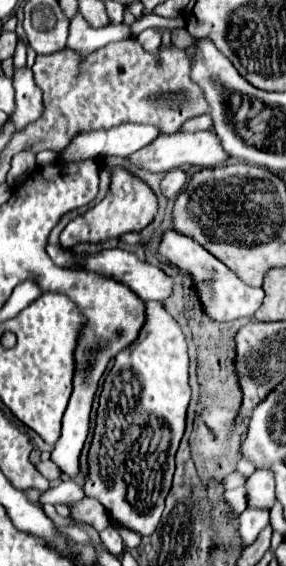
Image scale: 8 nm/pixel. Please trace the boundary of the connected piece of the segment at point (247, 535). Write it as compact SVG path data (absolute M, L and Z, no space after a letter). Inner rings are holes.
M246 508L240 514L240 534L242 534L242 546L250 546L258 532L268 524L270 512L260 510L260 508Z

